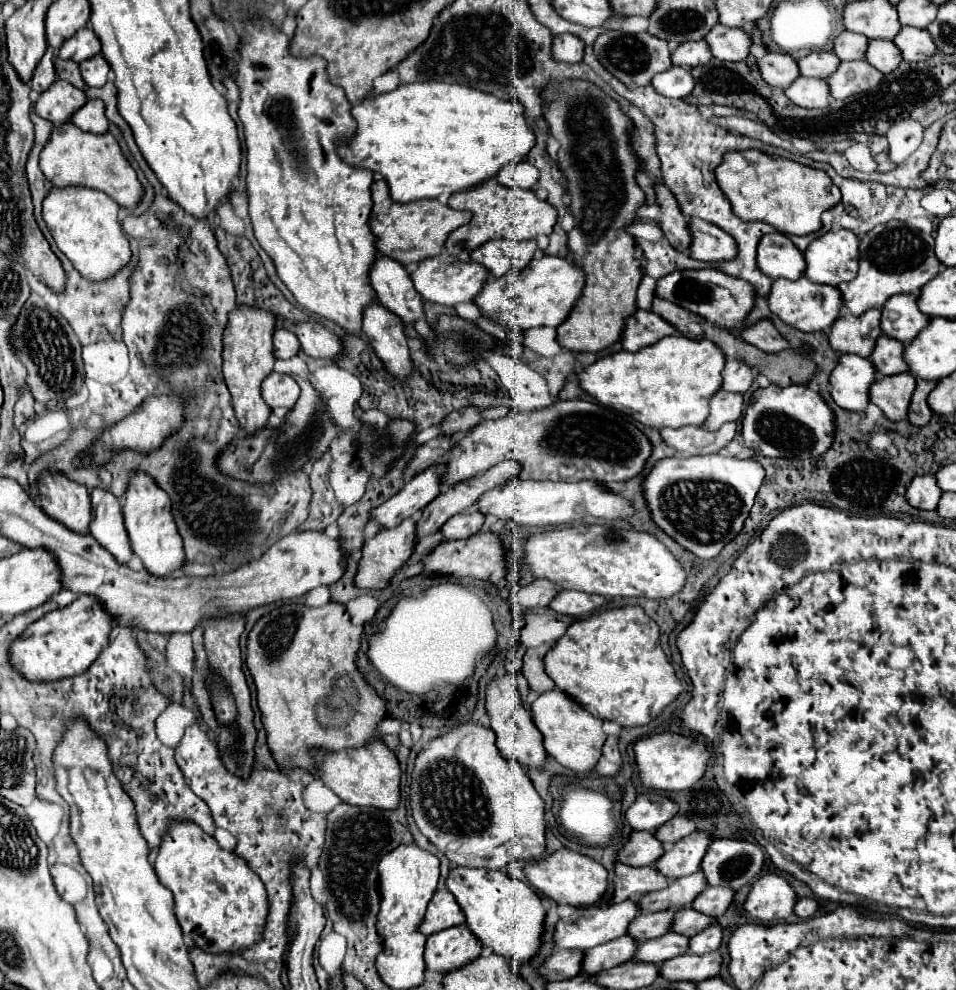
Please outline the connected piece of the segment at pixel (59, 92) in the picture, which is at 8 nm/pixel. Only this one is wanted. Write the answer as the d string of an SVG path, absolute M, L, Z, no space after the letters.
M57 80L49 90L39 96L35 112L53 124L65 124L71 120L71 114L75 114L85 102L87 96L83 90L69 86L69 82Z

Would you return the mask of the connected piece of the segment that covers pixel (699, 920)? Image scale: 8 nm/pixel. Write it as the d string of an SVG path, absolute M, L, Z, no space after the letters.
M685 908L681 912L677 912L677 918L673 920L671 932L677 934L685 934L685 936L695 936L697 932L701 932L703 928L707 928L713 920L701 912L695 912L693 908Z

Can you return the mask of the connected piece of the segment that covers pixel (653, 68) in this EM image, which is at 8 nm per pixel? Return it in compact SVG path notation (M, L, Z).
M603 32L601 36L597 36L593 44L593 54L603 64L603 68L609 70L617 80L621 80L629 90L651 84L651 78L655 74L671 68L671 52L669 52L667 42L647 32L641 32L641 34Z

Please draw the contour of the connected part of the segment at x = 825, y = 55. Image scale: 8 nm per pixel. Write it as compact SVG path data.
M811 52L809 56L797 60L799 74L807 78L829 78L839 66L839 58L831 52Z

